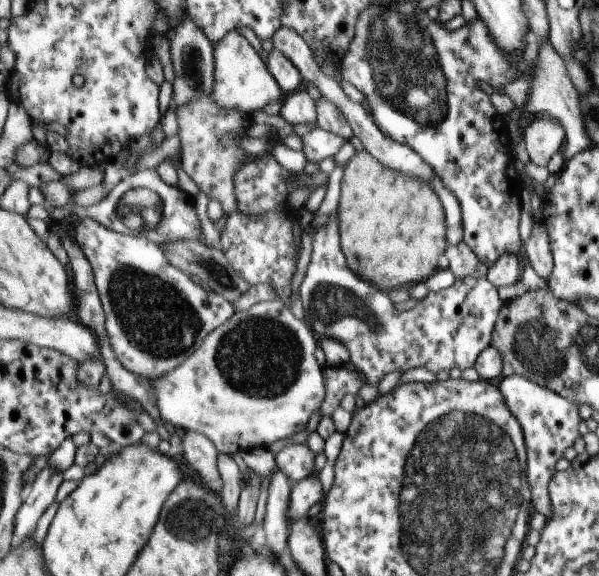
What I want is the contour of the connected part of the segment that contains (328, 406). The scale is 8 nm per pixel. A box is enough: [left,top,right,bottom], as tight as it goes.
[320,365,365,418]

